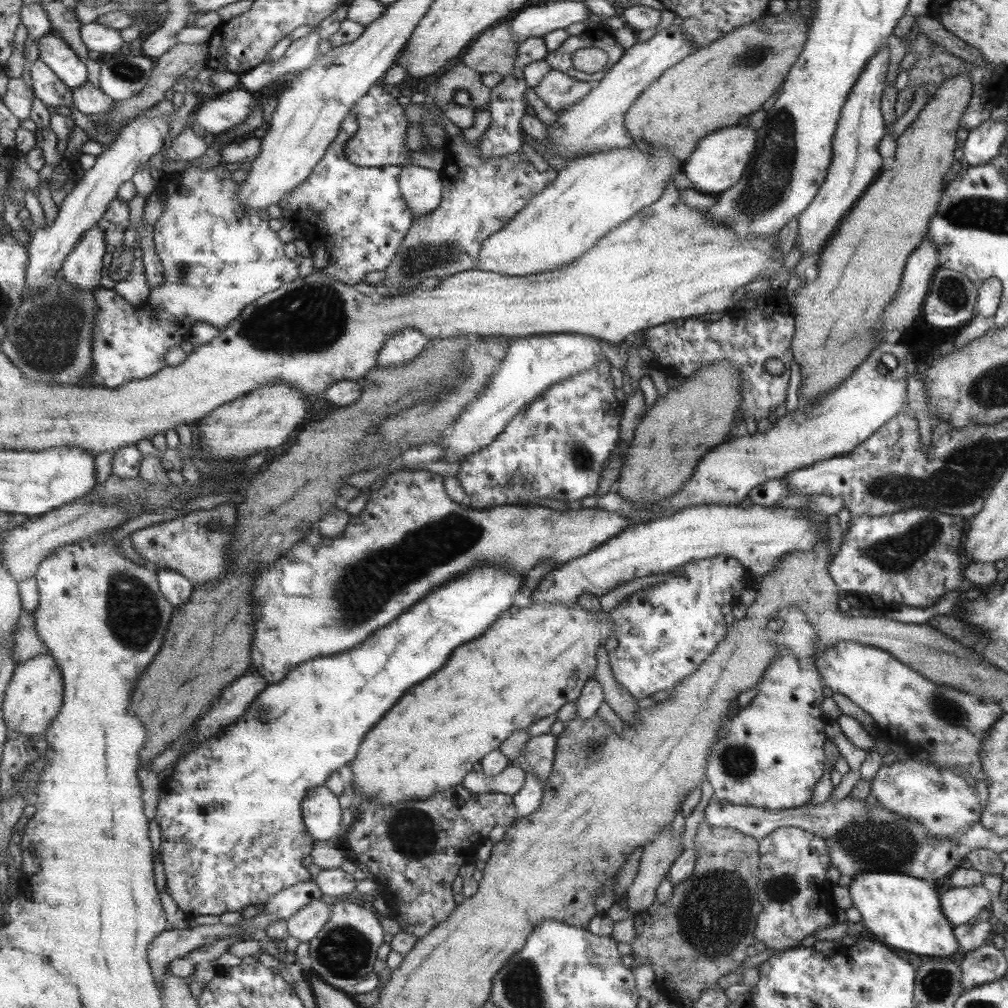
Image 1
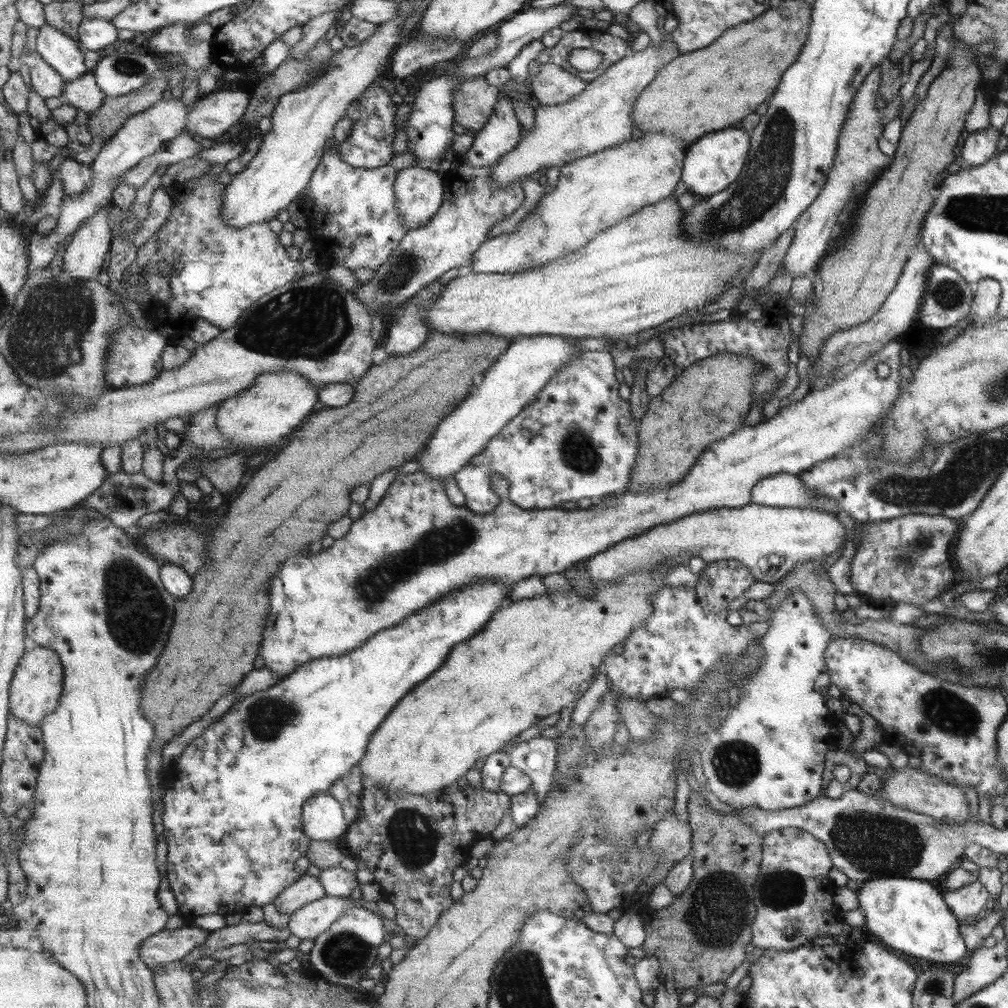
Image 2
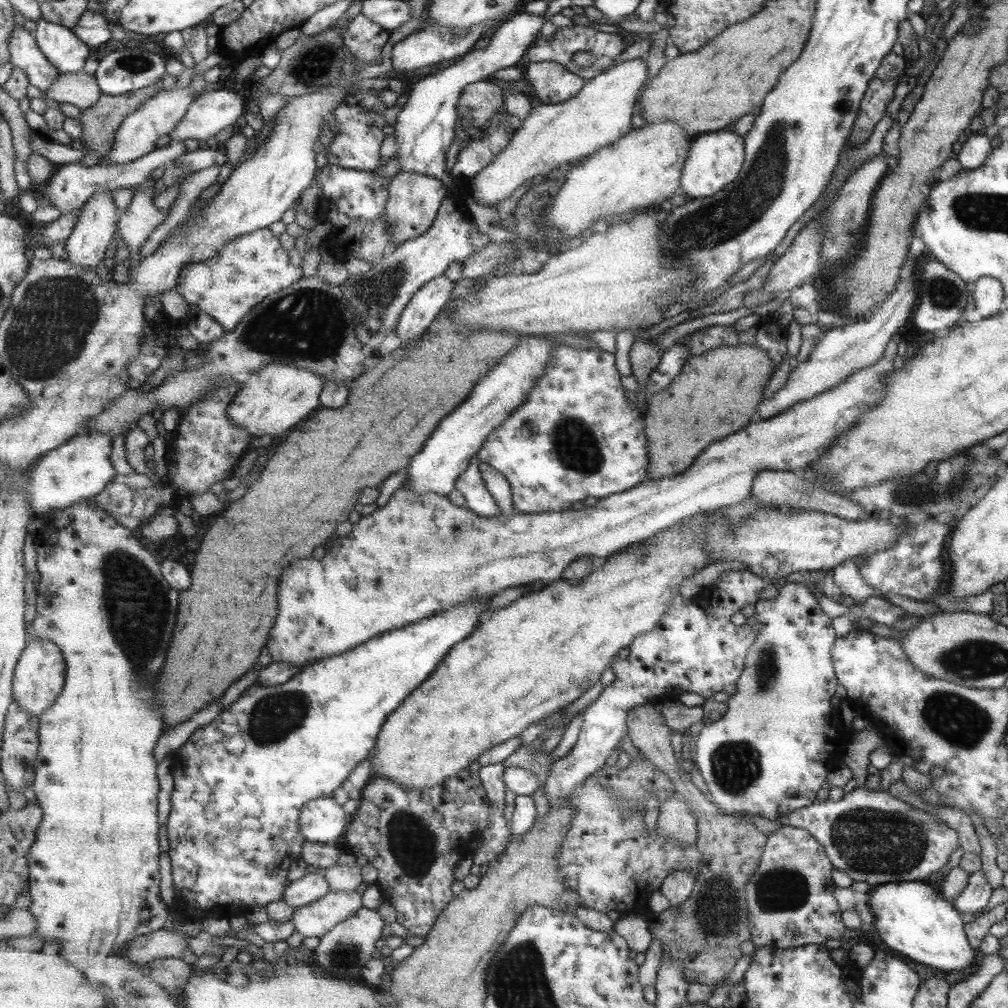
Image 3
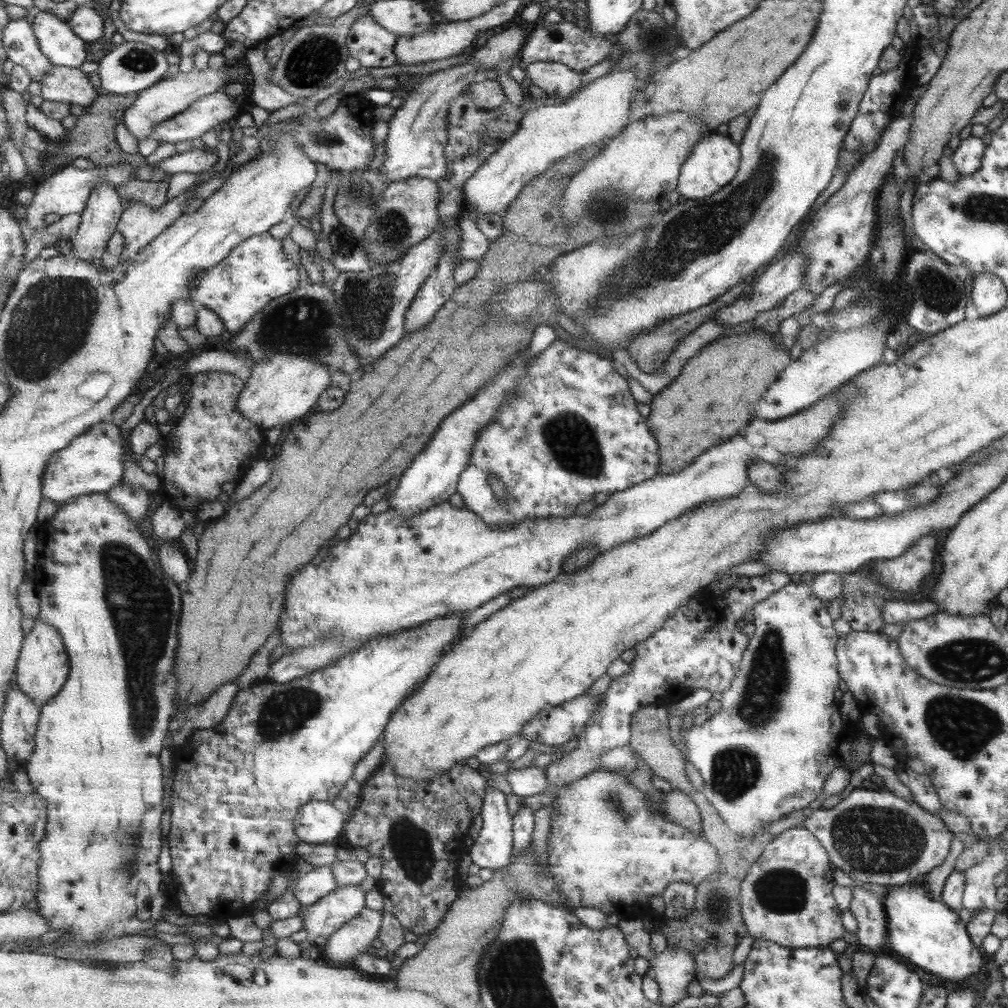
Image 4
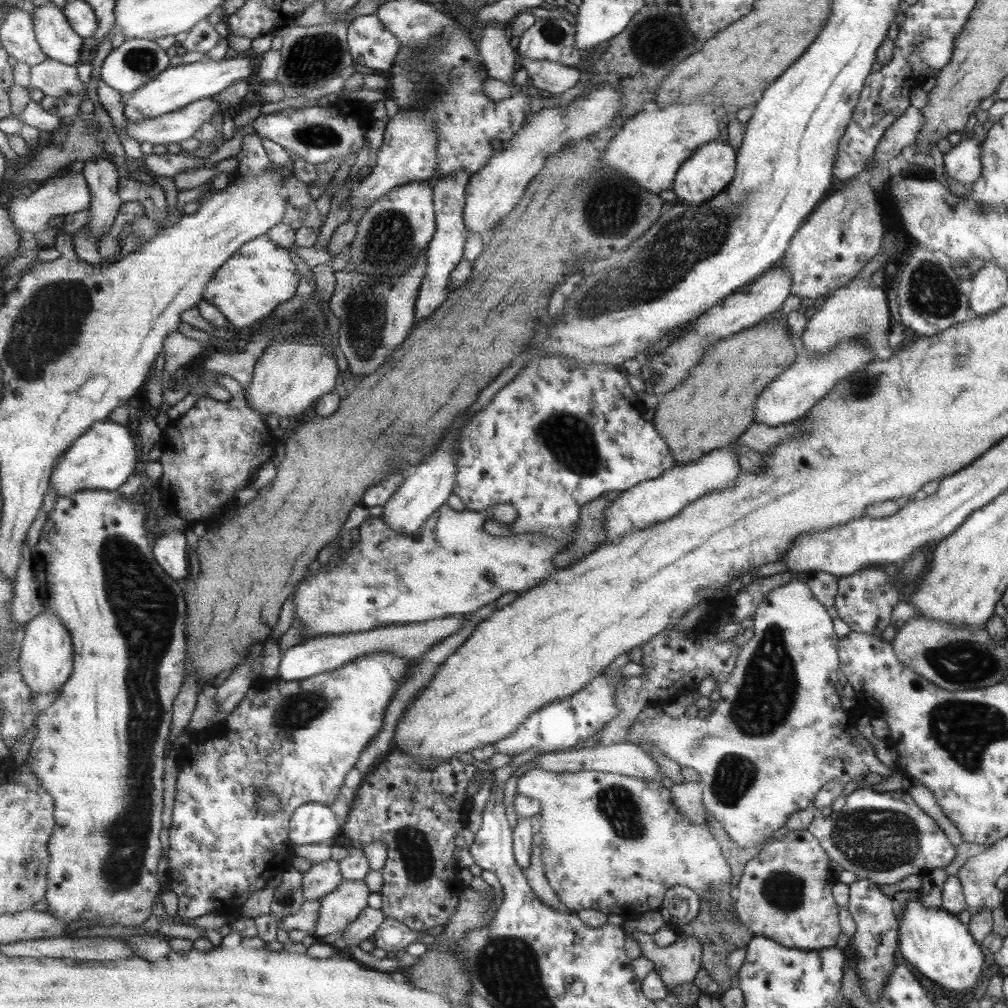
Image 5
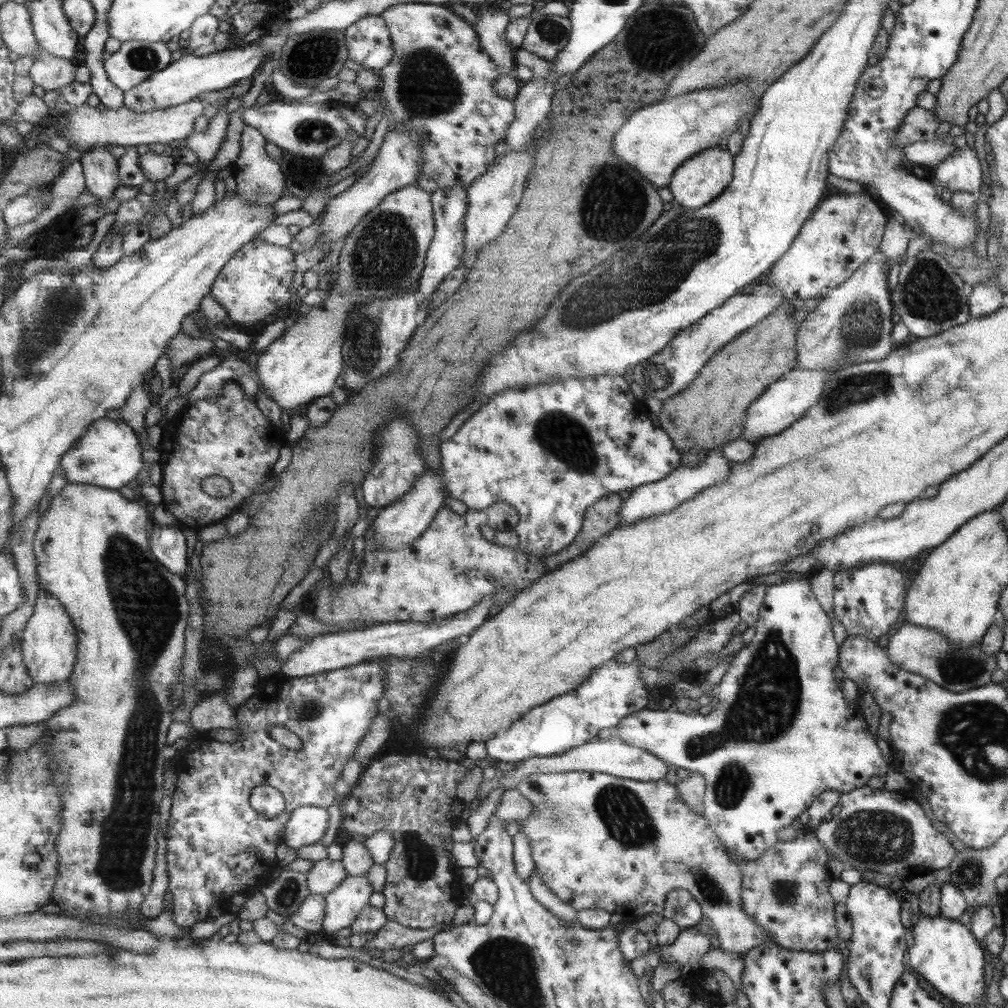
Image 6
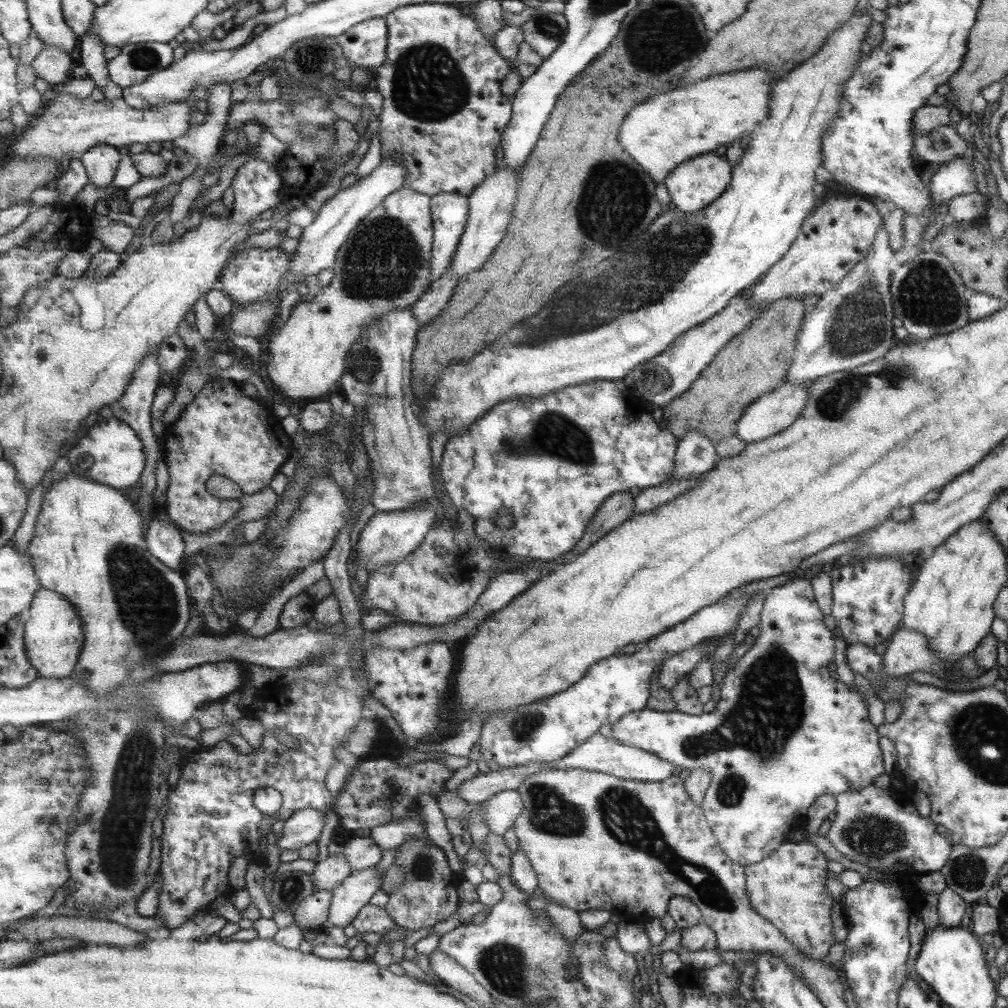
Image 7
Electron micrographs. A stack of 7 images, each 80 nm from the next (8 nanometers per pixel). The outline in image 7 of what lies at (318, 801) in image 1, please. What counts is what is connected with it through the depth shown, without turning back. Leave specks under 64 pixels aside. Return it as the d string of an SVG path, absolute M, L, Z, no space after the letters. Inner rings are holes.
M301 809L276 830L276 843L280 852L297 850L317 843L325 830L325 811Z

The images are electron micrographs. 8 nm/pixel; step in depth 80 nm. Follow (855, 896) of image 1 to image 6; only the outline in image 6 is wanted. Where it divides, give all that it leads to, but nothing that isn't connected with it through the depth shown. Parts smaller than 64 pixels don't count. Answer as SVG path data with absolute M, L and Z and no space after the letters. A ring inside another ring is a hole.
M921 912L913 920L910 930L911 940L906 952L909 966L944 998L963 1005L977 1003L978 1007L983 1004L983 950L975 942L972 931L958 920L946 919L939 913L928 917Z

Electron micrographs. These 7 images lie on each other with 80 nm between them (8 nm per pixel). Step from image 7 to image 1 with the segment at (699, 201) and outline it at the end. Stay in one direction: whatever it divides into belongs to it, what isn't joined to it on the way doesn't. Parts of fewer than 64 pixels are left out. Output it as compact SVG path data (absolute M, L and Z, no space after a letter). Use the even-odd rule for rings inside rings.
M735 125L721 128L713 134L704 136L692 150L692 155L683 164L681 171L693 184L693 190L717 196L731 188L744 174L749 159L756 148L756 129L749 126Z

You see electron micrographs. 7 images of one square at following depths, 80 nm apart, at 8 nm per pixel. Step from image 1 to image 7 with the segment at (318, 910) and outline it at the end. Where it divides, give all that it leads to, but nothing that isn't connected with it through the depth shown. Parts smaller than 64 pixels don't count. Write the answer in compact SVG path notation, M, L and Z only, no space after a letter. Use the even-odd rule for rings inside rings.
M367 868L348 876L333 891L333 900L329 911L329 922L333 926L344 928L353 924L372 896L381 890L377 870Z

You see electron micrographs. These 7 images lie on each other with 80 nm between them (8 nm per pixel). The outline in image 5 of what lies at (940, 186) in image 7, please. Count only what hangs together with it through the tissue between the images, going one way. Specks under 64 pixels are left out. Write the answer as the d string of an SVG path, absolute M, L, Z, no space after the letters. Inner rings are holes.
M973 136L963 137L957 145L951 147L946 155L943 155L944 160L944 176L951 177L953 180L959 182L968 188L972 185L973 180L982 172L982 165L980 164L980 151L977 147L979 141Z

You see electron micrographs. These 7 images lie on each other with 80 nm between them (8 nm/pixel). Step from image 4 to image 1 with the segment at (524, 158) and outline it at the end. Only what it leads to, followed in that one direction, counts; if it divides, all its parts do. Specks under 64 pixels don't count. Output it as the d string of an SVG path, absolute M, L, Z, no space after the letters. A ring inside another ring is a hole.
M668 25L655 33L652 38L640 42L622 51L622 57L603 73L602 80L593 83L588 92L577 104L556 111L558 118L554 124L545 124L548 130L543 148L551 156L575 158L575 150L595 148L605 151L615 148L627 148L633 145L632 137L624 128L624 116L635 102L637 95L655 79L659 79L668 68L679 63L696 50L692 42L679 25Z

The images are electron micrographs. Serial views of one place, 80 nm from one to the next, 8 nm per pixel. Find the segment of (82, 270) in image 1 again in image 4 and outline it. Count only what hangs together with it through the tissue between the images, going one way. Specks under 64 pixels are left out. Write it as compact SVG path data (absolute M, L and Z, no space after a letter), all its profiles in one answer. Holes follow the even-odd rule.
M102 180L82 212L79 232L72 239L73 253L81 261L91 263L93 258L101 259L107 252L111 236L117 232L125 203L121 202L122 196L116 188Z

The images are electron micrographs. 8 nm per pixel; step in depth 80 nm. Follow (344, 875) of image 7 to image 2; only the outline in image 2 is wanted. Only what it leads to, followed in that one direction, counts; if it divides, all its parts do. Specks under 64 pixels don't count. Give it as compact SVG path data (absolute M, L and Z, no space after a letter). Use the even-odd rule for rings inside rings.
M305 874L301 880L285 889L275 899L274 905L279 909L279 912L292 915L306 904L321 900L326 896L324 884L319 880L319 877Z

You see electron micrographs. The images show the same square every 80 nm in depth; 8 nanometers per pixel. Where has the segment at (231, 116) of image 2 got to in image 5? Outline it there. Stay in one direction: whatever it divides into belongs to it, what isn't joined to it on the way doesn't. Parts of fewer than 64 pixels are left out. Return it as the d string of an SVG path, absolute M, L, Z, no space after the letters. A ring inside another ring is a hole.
M204 98L175 112L155 116L147 120L125 119L127 136L137 142L150 142L153 145L167 145L189 140L197 130L211 122L217 113L223 114L221 105L215 99Z

